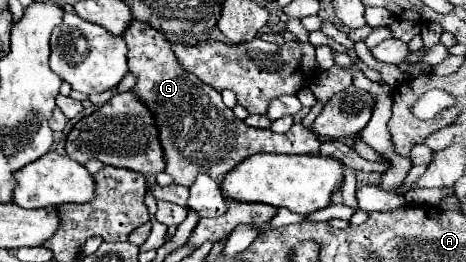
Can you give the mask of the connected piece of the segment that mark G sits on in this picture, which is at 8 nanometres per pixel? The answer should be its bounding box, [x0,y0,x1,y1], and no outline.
[123,19,321,187]

